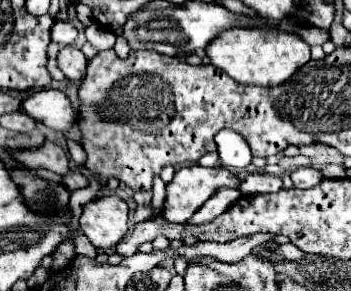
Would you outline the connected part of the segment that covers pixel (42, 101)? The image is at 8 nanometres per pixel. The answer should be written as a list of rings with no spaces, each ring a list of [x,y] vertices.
[[[42,89],[32,93],[24,99],[22,109],[36,121],[60,133],[66,133],[76,119],[76,111],[72,109],[68,97],[58,89]]]

